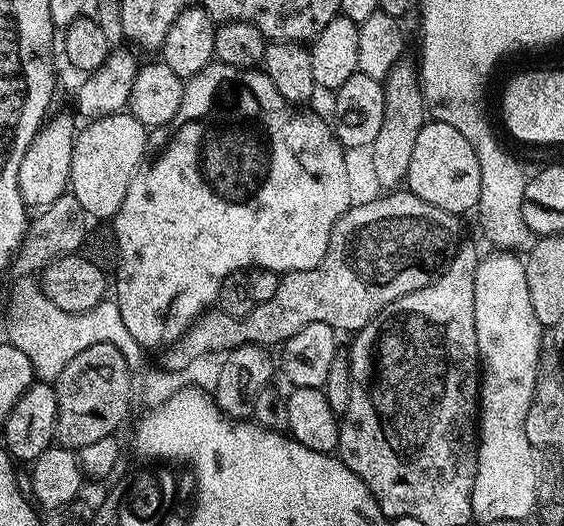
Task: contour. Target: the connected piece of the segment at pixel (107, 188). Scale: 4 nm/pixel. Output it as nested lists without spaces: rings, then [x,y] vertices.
[[[130,113],[104,115],[90,123],[93,124],[74,136],[69,191],[77,197],[81,207],[92,220],[111,221],[121,209],[121,201],[125,201],[125,193],[131,187],[131,180],[136,178],[137,172],[144,166],[143,154],[147,151],[149,131],[142,121]]]

